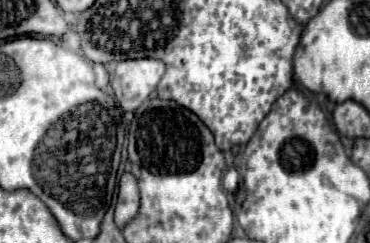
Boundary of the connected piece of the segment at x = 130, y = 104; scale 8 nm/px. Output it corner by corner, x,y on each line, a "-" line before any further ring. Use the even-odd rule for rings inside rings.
124,59
114,71
112,89
124,111
136,111
156,89
166,67
160,59

